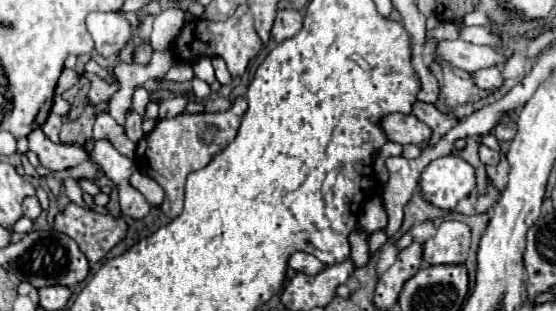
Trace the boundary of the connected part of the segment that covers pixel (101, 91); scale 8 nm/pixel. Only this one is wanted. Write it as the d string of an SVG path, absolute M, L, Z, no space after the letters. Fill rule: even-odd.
M87 76L91 80L91 88L89 88L89 94L87 94L87 106L95 106L97 102L101 102L105 96L111 96L115 88L119 88L119 84L107 84L103 82L99 76Z

